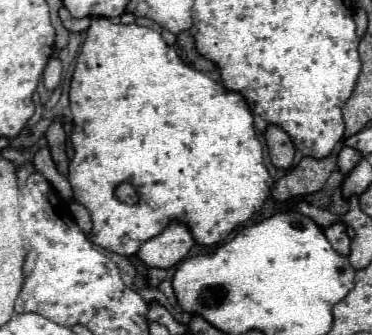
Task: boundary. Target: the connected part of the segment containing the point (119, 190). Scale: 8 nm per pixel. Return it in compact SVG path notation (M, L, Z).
M123 182L115 188L115 196L125 202L125 204L135 204L137 202L137 194L135 194L135 188L129 184L129 182Z

